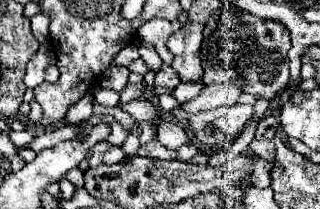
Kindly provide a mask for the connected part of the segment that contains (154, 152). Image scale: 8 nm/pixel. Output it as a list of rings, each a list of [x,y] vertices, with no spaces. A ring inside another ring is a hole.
[[[159,139],[147,143],[147,145],[141,145],[139,149],[139,157],[149,157],[149,159],[161,159],[161,161],[171,161],[171,159],[177,159],[177,151],[171,151],[167,147],[163,147],[159,143]]]

